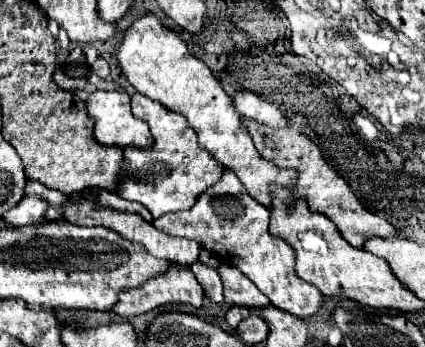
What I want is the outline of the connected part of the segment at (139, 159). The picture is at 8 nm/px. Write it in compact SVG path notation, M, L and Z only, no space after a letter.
M140 93L132 95L132 113L134 117L146 121L152 129L154 147L124 149L126 171L122 173L118 195L128 201L140 201L154 217L160 217L168 211L190 209L200 193L220 181L224 167L212 159L204 147L200 147L194 129L180 113L174 113Z

